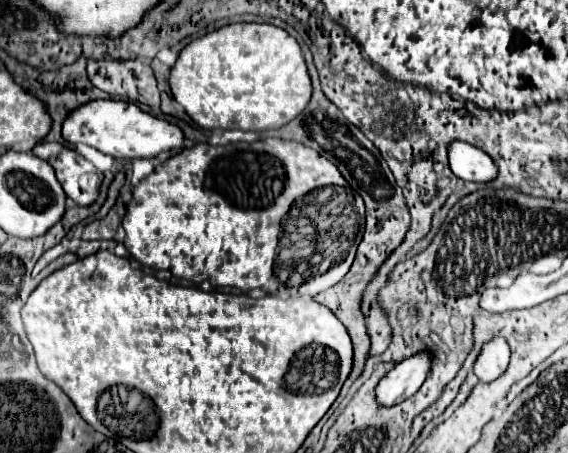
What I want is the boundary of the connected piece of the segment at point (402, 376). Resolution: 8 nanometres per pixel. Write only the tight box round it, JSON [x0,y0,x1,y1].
[377,353,431,407]

